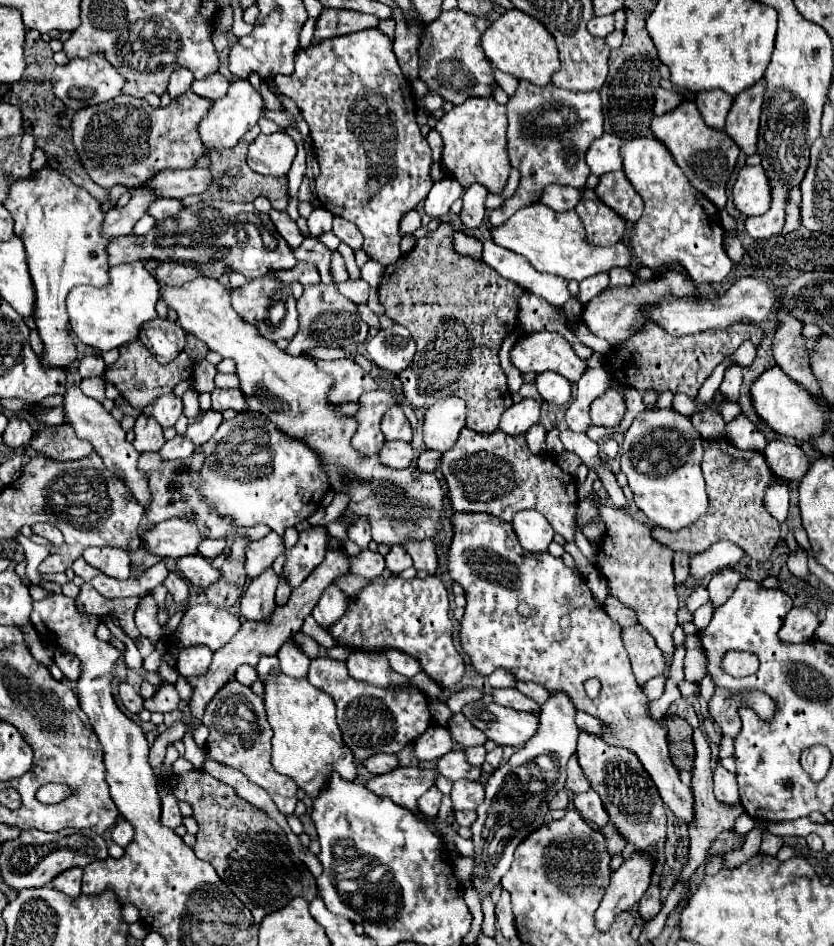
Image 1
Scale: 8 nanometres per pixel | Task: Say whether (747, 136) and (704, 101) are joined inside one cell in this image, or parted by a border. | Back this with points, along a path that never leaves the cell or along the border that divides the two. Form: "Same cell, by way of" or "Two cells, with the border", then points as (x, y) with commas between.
Two cells, with the border (724, 131), (727, 116), (729, 115), (729, 110), (732, 108), (735, 98)

